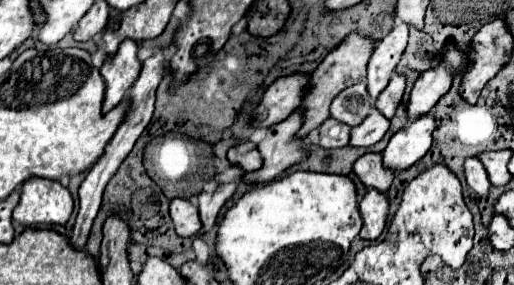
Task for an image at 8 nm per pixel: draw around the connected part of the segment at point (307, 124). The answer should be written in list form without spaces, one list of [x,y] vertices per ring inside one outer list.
[[[362,33],[346,35],[346,37],[338,43],[338,47],[334,47],[334,49],[326,55],[326,59],[314,69],[312,81],[310,81],[310,87],[312,87],[312,89],[308,91],[308,95],[306,95],[304,101],[302,101],[302,107],[306,109],[306,119],[304,119],[304,125],[302,125],[300,135],[308,135],[312,129],[320,127],[322,121],[326,121],[326,119],[330,117],[328,109],[330,109],[330,103],[334,101],[334,97],[338,97],[346,87],[354,85],[352,75],[350,75],[354,69],[358,69],[360,75],[366,77],[366,65],[368,65],[368,59],[370,59],[374,47],[376,47],[376,41],[370,39],[368,35],[362,35]]]

